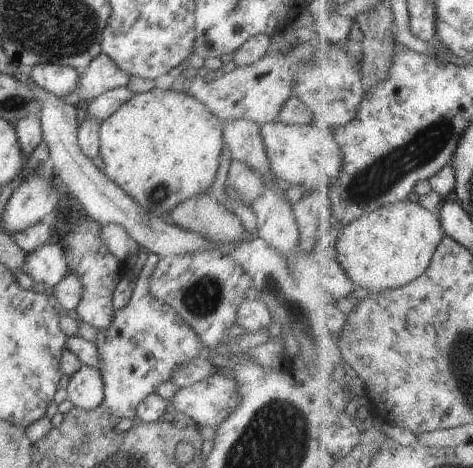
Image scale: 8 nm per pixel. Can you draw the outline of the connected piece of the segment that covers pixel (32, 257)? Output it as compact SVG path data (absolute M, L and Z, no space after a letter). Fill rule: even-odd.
M44 243L26 254L21 270L34 283L40 282L46 287L53 287L68 273L64 251L58 243Z

